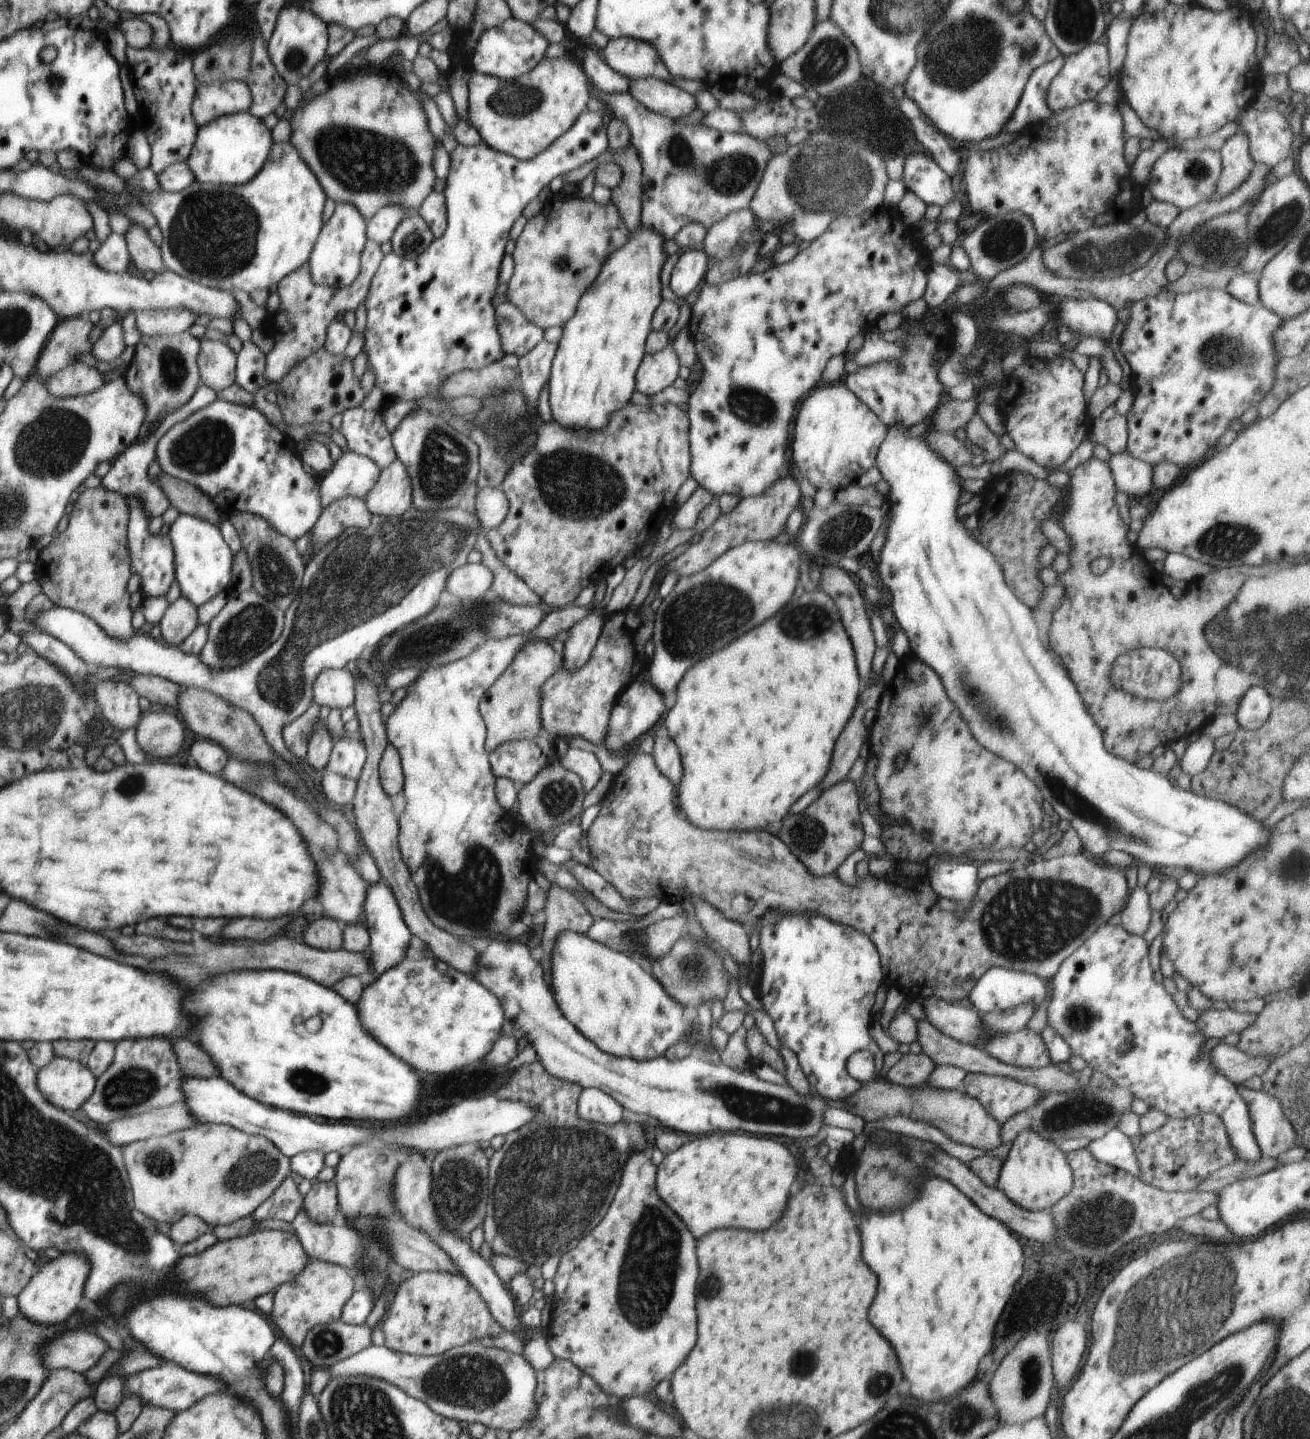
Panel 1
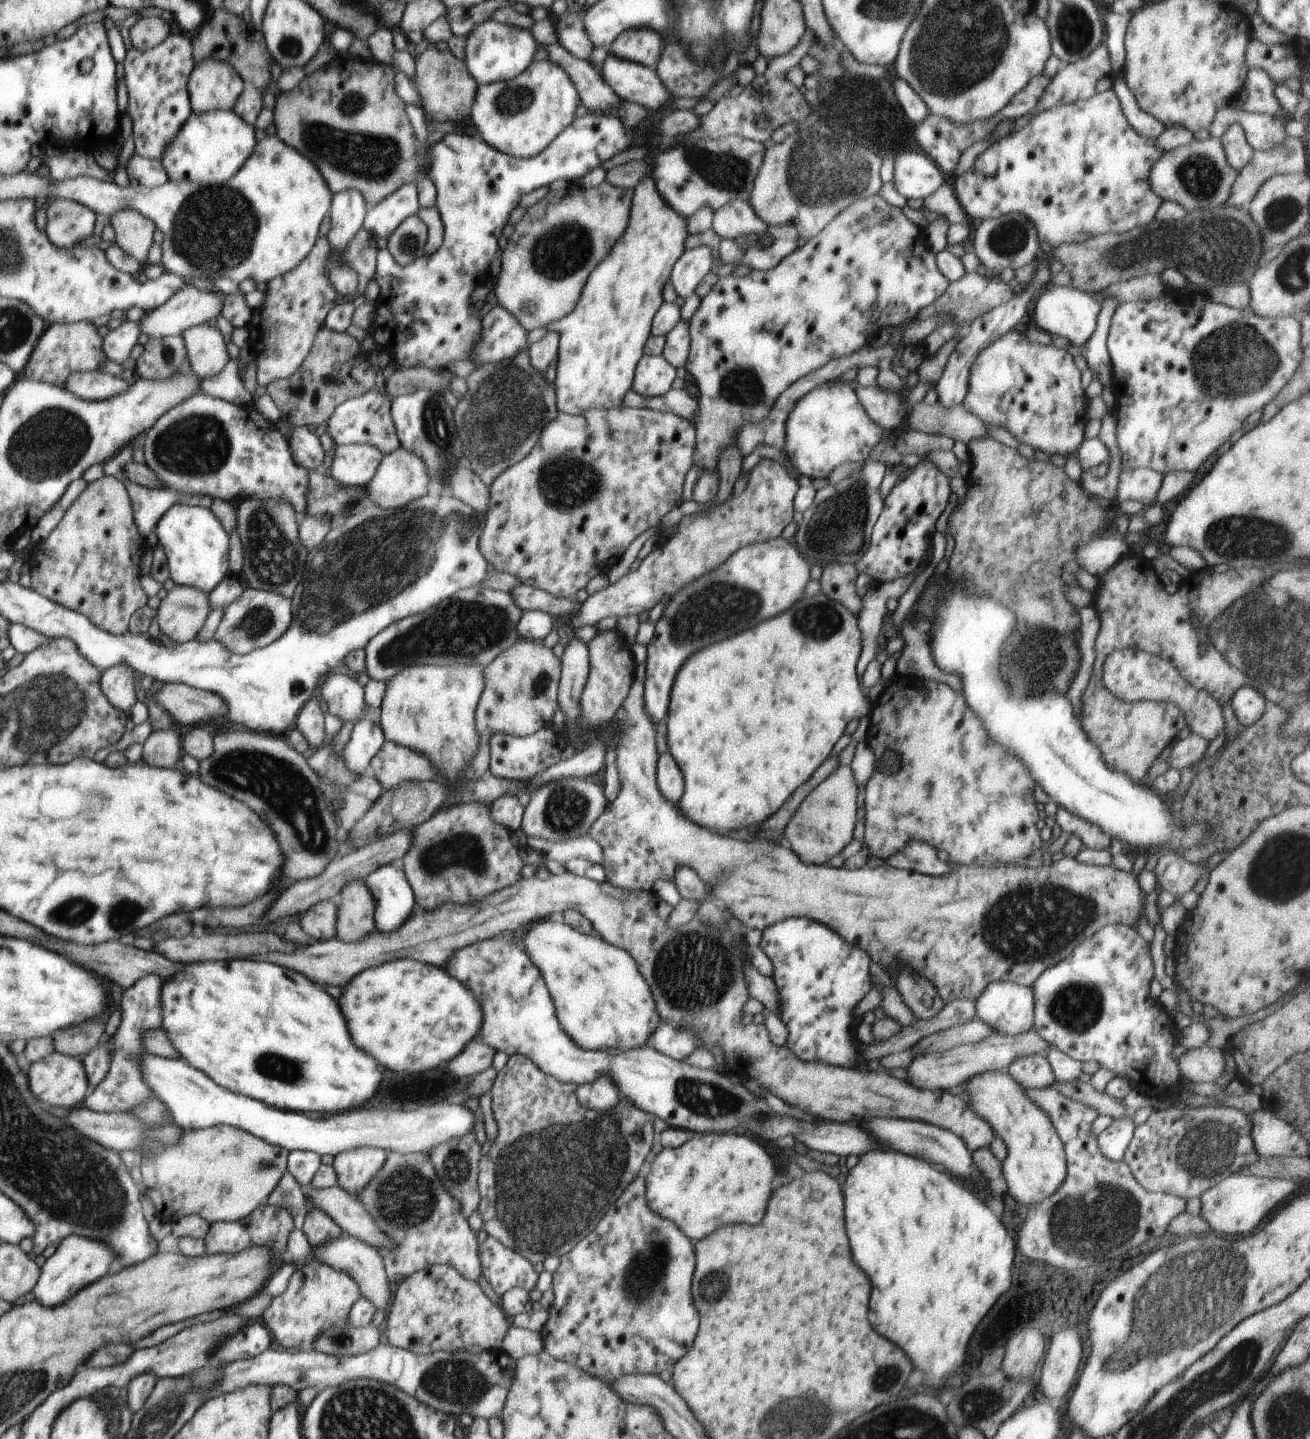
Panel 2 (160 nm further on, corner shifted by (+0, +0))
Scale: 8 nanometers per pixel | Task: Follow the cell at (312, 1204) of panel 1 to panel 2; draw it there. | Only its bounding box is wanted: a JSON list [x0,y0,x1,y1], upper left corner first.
[303,1208,343,1250]

